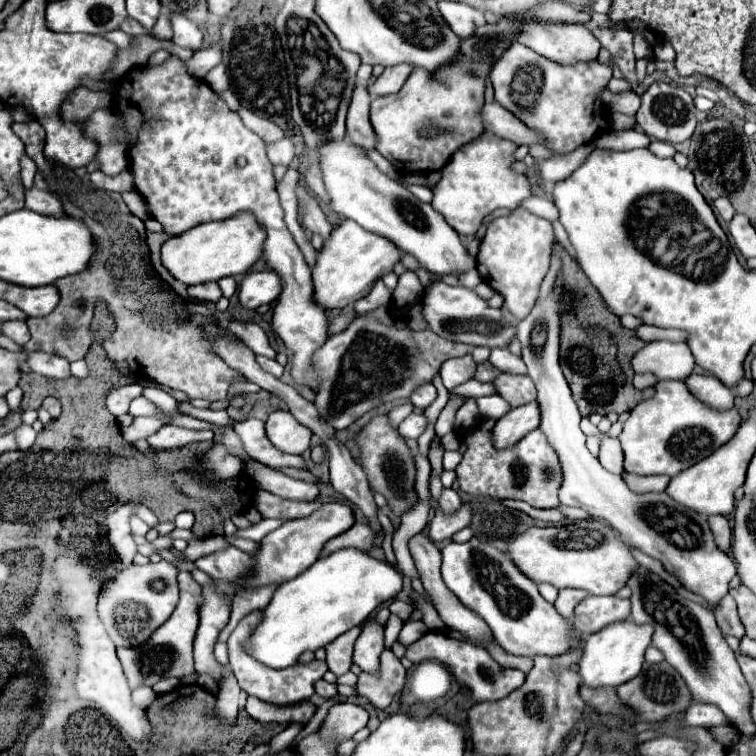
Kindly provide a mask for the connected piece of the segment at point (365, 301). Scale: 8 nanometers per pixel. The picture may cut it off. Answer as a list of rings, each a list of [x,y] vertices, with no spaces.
[[[377,281],[377,283],[373,285],[371,293],[365,295],[363,299],[359,299],[359,301],[355,303],[355,311],[357,311],[357,313],[373,311],[373,309],[381,307],[383,303],[389,303],[389,299],[391,299],[391,291],[383,285],[383,281]]]

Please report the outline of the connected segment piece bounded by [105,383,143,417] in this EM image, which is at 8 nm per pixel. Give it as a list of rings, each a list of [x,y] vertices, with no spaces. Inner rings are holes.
[[[131,383],[131,385],[125,385],[125,387],[119,387],[119,389],[111,389],[105,397],[105,407],[111,415],[115,417],[121,417],[127,413],[129,409],[129,403],[131,399],[135,399],[137,395],[141,395],[141,385],[139,383]]]

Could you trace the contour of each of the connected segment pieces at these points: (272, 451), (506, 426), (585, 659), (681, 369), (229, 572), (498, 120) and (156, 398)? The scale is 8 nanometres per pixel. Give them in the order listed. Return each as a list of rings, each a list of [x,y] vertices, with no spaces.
[[[247,419],[247,421],[239,421],[235,427],[235,433],[239,435],[245,453],[267,465],[267,467],[295,467],[301,471],[309,471],[307,461],[301,455],[289,455],[289,453],[281,453],[279,449],[275,449],[263,429],[263,421],[259,419]]]
[[[531,401],[527,405],[511,409],[493,427],[493,443],[495,443],[495,447],[503,449],[503,447],[523,439],[529,431],[537,429],[539,423],[541,423],[539,415],[541,413],[537,411],[537,401]]]
[[[627,619],[625,623],[613,623],[601,629],[599,633],[587,637],[583,655],[579,659],[581,683],[585,687],[597,689],[597,687],[619,687],[621,683],[631,681],[641,671],[645,649],[651,645],[651,635],[653,627],[637,625]]]
[[[653,341],[647,343],[633,357],[633,371],[637,375],[651,373],[657,381],[683,381],[693,373],[695,359],[687,343]]]
[[[227,547],[215,553],[209,553],[205,557],[199,557],[195,565],[205,571],[211,579],[223,579],[223,581],[237,581],[247,575],[247,571],[253,565],[253,559],[239,551],[237,547]]]
[[[485,103],[481,117],[483,117],[485,129],[495,135],[501,135],[503,139],[509,139],[517,145],[533,145],[533,143],[545,145],[545,139],[541,139],[537,131],[529,131],[525,123],[517,121],[515,115],[505,111],[505,107],[501,107],[499,103]]]
[[[145,385],[142,395],[149,401],[153,401],[153,403],[155,403],[163,413],[167,413],[167,415],[179,413],[179,411],[177,411],[177,401],[160,387]]]

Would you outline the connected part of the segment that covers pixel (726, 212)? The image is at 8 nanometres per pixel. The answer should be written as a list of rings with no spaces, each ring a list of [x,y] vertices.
[[[719,197],[719,199],[715,201],[715,207],[717,207],[717,211],[721,213],[721,217],[723,217],[727,223],[733,219],[735,209],[733,209],[733,205],[729,203],[729,199],[727,199],[727,197]]]

